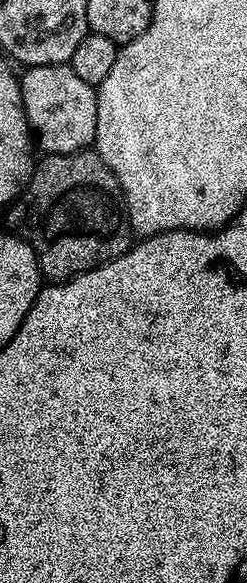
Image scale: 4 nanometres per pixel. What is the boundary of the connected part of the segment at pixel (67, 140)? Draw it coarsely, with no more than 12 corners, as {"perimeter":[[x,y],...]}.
{"perimeter":[[72,64],[20,74],[25,118],[46,154],[97,140],[97,90]]}

